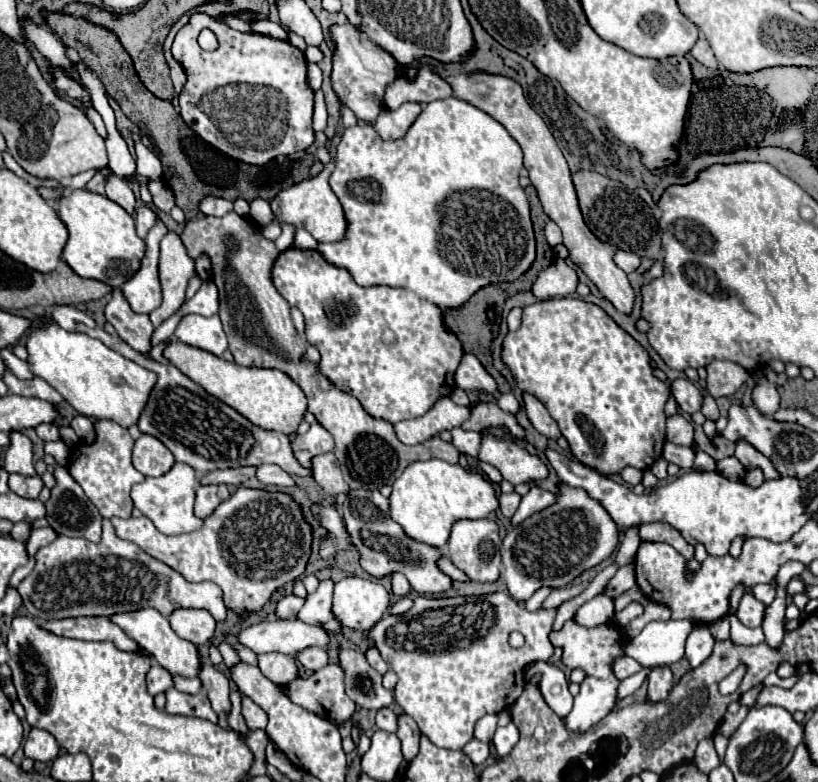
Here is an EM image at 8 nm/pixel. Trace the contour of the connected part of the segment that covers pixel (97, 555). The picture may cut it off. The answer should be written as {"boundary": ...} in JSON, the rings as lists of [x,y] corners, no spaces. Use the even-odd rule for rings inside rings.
{"boundary":[[[111,522],[103,524],[103,538],[97,544],[87,538],[57,536],[51,544],[39,548],[35,568],[17,590],[29,614],[41,622],[75,616],[111,616],[141,608],[155,608],[163,616],[177,608],[203,608],[219,622],[227,618],[223,592],[217,584],[187,582],[177,570],[155,560],[133,542],[117,538]]]}

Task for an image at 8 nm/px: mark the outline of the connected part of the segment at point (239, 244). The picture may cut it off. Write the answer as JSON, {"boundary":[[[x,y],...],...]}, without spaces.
{"boundary":[[[229,212],[223,218],[201,216],[187,222],[181,238],[191,258],[197,260],[201,252],[209,254],[211,258],[211,280],[217,284],[221,300],[219,318],[229,338],[229,350],[235,364],[251,368],[277,368],[299,384],[309,400],[309,412],[335,438],[333,454],[337,456],[343,478],[351,490],[373,490],[381,488],[383,484],[393,484],[395,478],[399,478],[399,474],[403,474],[403,470],[417,460],[439,458],[451,464],[459,462],[457,448],[451,442],[443,442],[439,436],[415,446],[399,442],[391,422],[369,416],[359,400],[335,388],[317,370],[317,364],[301,360],[307,342],[295,332],[291,322],[291,306],[277,292],[271,280],[271,268],[279,256],[279,250],[273,242],[261,236],[257,226],[249,224],[237,212]]]}

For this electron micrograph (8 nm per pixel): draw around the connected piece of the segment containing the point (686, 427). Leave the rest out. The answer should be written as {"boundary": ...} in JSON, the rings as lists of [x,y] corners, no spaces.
{"boundary":[[[681,414],[669,416],[666,419],[666,440],[679,444],[679,446],[691,446],[691,442],[693,442],[691,422]]]}

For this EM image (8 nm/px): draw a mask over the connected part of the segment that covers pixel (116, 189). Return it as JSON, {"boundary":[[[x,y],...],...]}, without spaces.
{"boundary":[[[109,174],[105,190],[107,190],[105,194],[107,194],[109,200],[117,202],[129,214],[133,214],[133,210],[135,210],[135,196],[133,196],[133,190],[129,188],[129,180],[127,178],[117,176],[117,174]]]}

